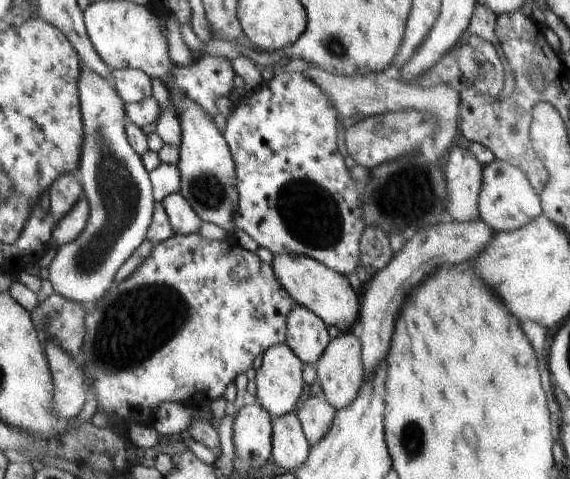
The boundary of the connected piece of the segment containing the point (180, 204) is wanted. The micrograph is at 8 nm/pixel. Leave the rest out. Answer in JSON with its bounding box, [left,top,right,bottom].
[161,192,202,235]

